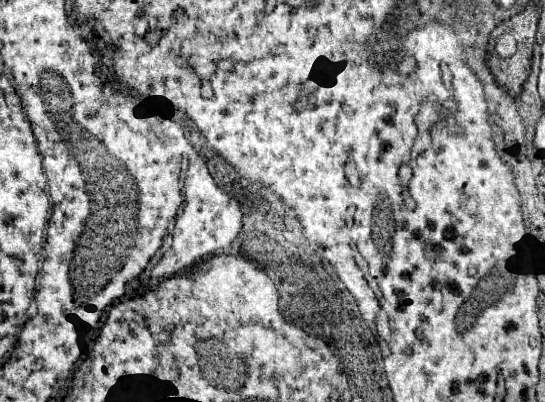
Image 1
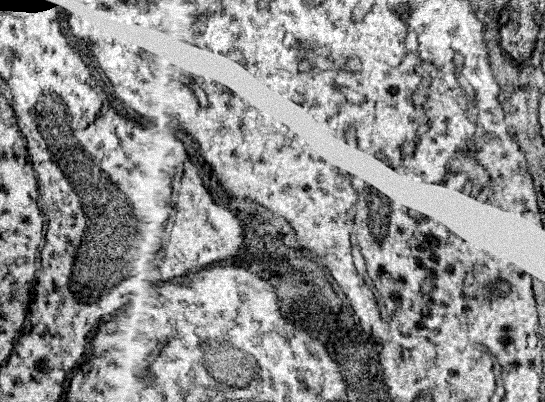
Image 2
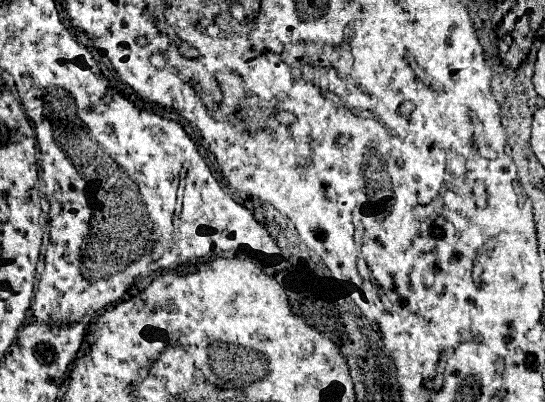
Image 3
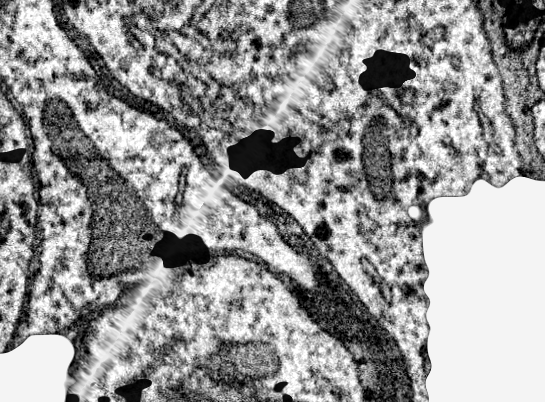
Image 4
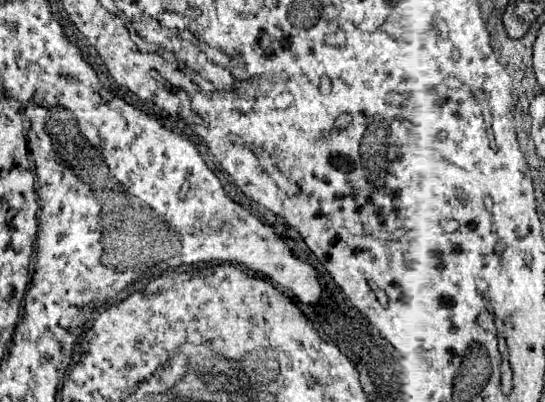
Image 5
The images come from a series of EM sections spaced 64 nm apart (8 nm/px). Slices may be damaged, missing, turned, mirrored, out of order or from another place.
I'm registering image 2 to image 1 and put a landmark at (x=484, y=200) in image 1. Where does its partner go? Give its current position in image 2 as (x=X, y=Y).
(x=491, y=180)

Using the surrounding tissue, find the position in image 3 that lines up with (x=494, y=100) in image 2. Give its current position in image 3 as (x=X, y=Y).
(x=488, y=118)

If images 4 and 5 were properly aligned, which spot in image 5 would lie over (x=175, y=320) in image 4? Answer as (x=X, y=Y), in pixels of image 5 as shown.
(x=172, y=329)

